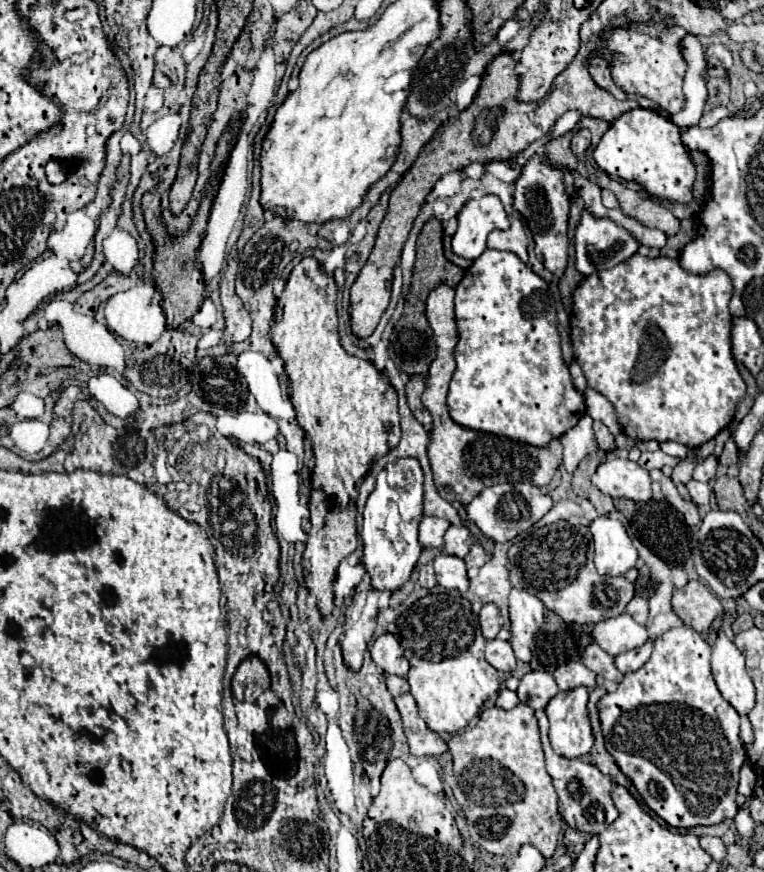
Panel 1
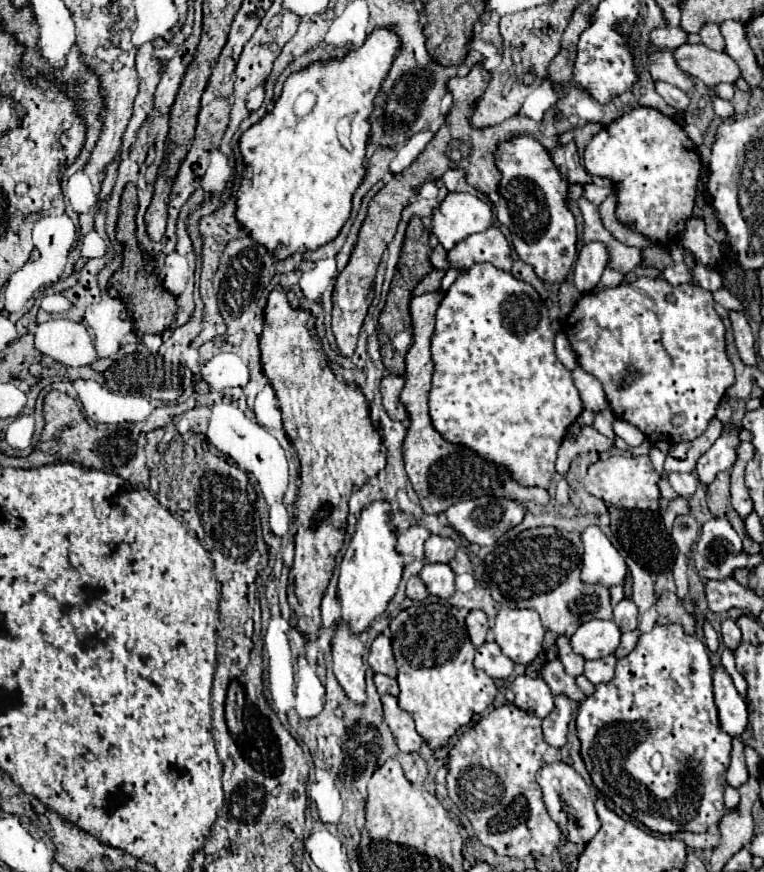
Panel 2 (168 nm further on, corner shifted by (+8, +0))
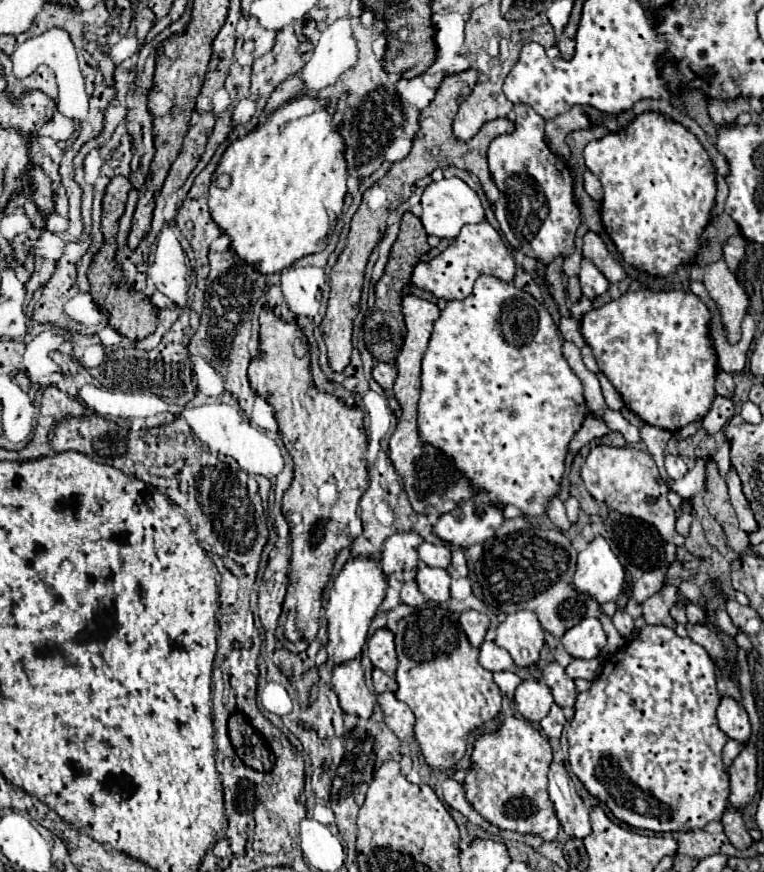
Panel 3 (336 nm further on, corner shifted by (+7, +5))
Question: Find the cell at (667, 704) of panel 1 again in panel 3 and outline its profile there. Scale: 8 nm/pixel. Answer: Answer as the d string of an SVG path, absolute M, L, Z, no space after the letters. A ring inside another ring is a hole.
M645 625L639 635L629 641L621 651L617 651L615 655L611 655L601 669L601 677L597 677L597 681L593 681L591 689L585 693L577 695L577 703L575 703L575 717L571 719L571 727L569 727L569 765L571 771L579 777L579 781L583 783L583 787L597 797L601 803L605 803L609 807L609 811L623 823L627 823L629 827L635 829L647 829L647 831L655 831L655 833L663 833L663 831L691 831L691 829L701 829L711 821L719 821L723 811L727 809L727 799L729 799L729 775L723 769L723 761L721 761L721 751L723 745L727 743L727 735L721 733L721 729L717 727L717 701L719 693L715 689L715 663L711 661L709 653L693 643L689 637L679 637L673 629L665 627L665 625Z

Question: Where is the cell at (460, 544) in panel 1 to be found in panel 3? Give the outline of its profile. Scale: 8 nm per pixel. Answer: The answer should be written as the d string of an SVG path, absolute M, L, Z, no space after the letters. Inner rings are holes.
M421 543L419 549L418 567L427 565L427 567L447 567L451 561L451 551L445 545L433 545L433 543Z

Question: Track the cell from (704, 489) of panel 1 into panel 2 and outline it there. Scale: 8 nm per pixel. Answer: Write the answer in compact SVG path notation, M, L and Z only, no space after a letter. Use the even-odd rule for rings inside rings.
M674 472L668 476L672 488L680 494L680 496L692 496L696 492L696 486L698 486L698 478L694 474L680 474L680 472Z

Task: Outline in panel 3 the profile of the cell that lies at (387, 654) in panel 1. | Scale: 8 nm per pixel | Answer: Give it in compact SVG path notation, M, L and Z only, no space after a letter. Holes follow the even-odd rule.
M389 629L375 631L375 635L369 637L367 647L369 647L369 657L371 657L373 665L379 667L389 677L393 677L397 671L397 655L395 655L393 633Z

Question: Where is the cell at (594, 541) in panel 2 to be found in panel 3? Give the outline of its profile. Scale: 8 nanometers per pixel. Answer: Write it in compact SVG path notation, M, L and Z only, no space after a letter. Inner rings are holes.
M603 537L593 539L579 553L573 587L593 597L599 605L615 601L623 589L625 571Z

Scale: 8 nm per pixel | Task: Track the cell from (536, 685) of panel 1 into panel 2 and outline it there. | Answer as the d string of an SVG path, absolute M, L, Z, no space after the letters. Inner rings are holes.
M516 676L510 690L516 696L514 704L518 708L534 712L540 718L546 718L554 708L554 696L542 678Z

